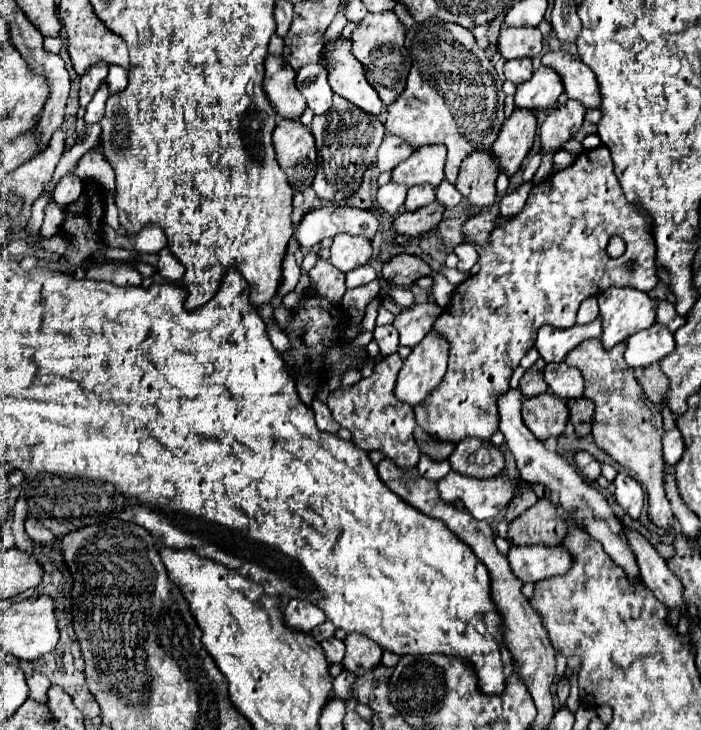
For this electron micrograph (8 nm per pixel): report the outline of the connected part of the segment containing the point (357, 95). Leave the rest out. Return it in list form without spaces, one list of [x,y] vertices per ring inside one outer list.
[[[351,38],[331,40],[333,50],[323,50],[323,66],[329,72],[329,84],[335,94],[357,104],[365,112],[379,114],[383,104],[365,78],[365,66],[353,56]]]

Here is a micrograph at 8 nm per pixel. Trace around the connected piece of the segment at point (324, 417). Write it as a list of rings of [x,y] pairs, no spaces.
[[[315,398],[315,400],[313,400],[313,404],[311,404],[311,408],[313,408],[313,412],[315,412],[317,428],[319,428],[319,430],[325,430],[325,432],[331,432],[331,434],[337,434],[339,424],[333,420],[333,416],[331,416],[331,412],[329,412],[327,404],[325,404],[325,402],[321,402],[319,398]]]

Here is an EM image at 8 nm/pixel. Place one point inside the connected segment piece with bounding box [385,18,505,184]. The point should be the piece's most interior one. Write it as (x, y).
(448, 65)

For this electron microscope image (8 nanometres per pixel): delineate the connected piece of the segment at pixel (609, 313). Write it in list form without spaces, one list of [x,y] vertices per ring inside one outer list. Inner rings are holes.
[[[611,286],[597,296],[599,316],[603,318],[603,346],[613,348],[615,344],[629,338],[629,334],[649,328],[655,322],[655,306],[647,292],[631,286]]]

